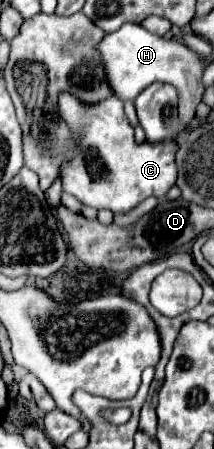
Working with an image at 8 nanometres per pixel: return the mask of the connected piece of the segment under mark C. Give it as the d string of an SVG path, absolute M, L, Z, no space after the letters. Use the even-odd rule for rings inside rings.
M61 94L59 114L79 138L73 162L61 168L63 190L77 196L85 206L125 214L149 196L165 198L169 188L175 186L175 154L179 146L175 142L137 144L133 138L133 126L129 124L119 98L87 106L71 94Z

